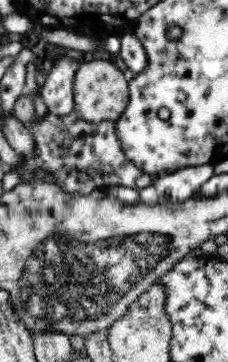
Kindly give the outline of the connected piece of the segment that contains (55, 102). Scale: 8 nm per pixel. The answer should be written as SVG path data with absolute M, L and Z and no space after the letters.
M56 57L51 62L40 94L47 105L48 112L66 115L74 110L73 82L79 61L75 58Z

